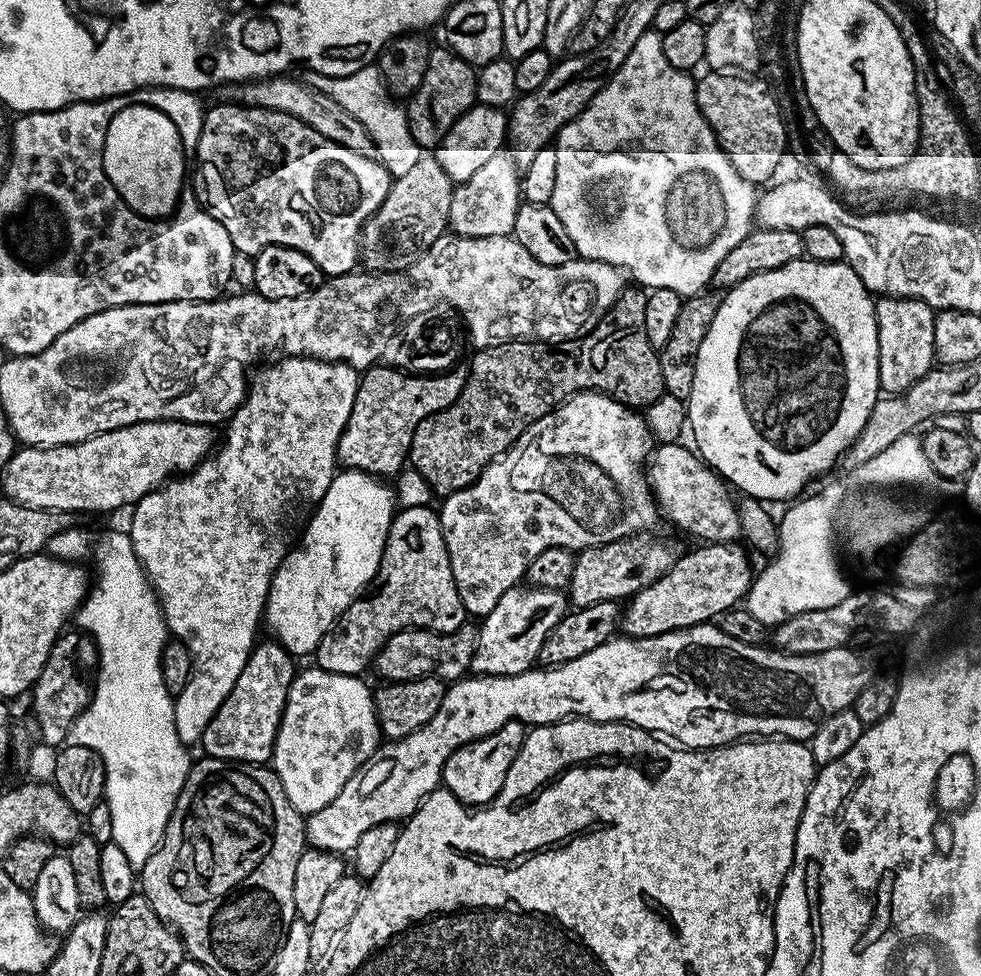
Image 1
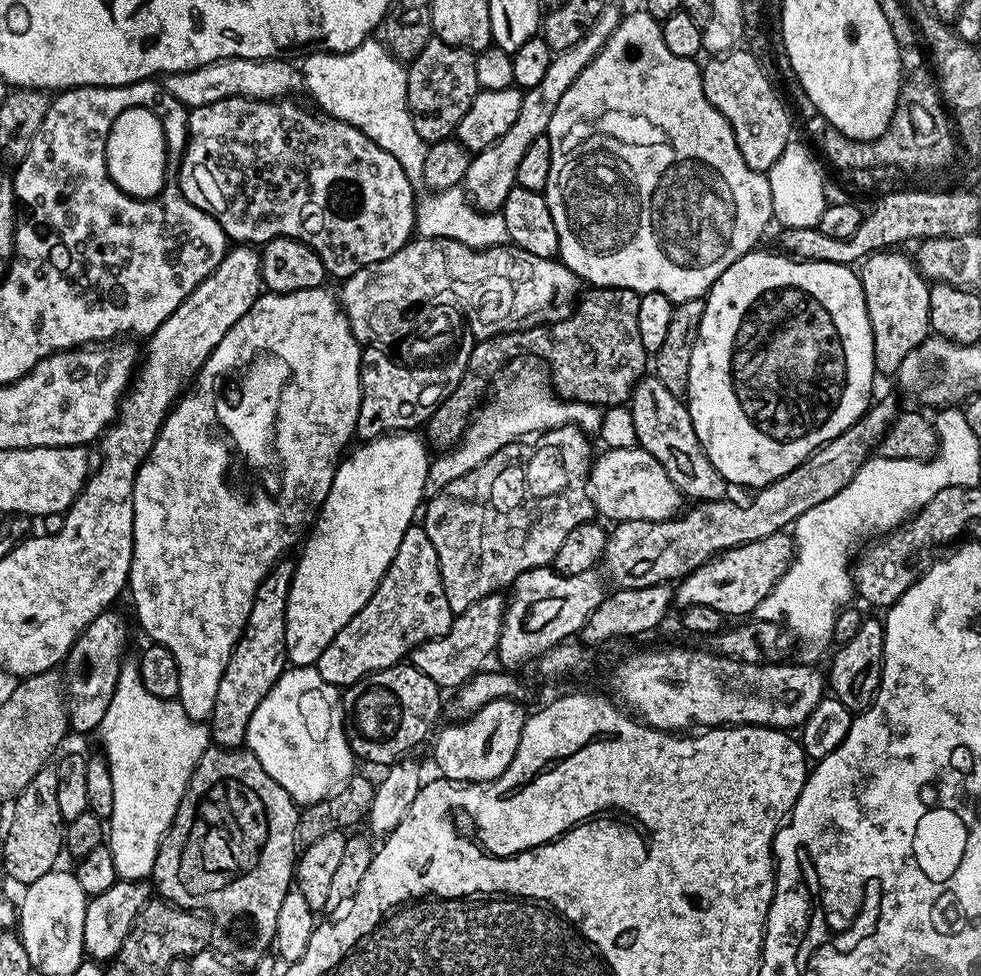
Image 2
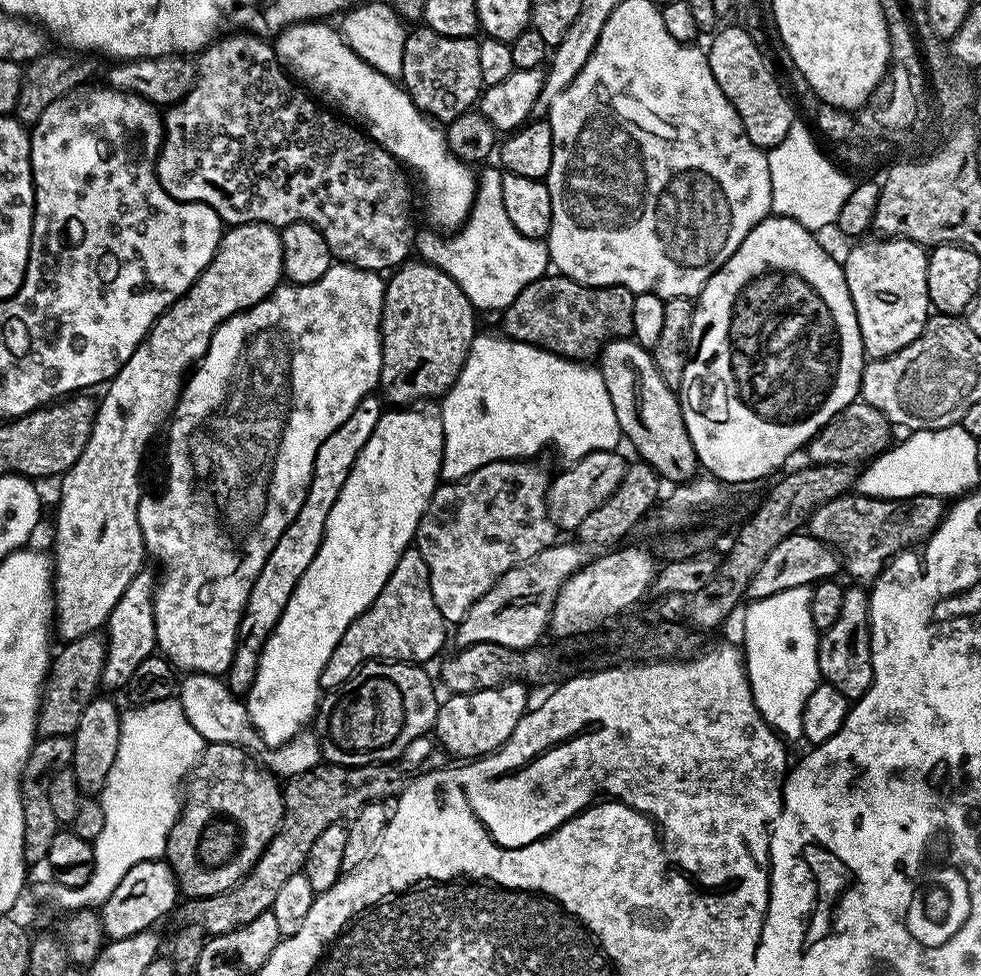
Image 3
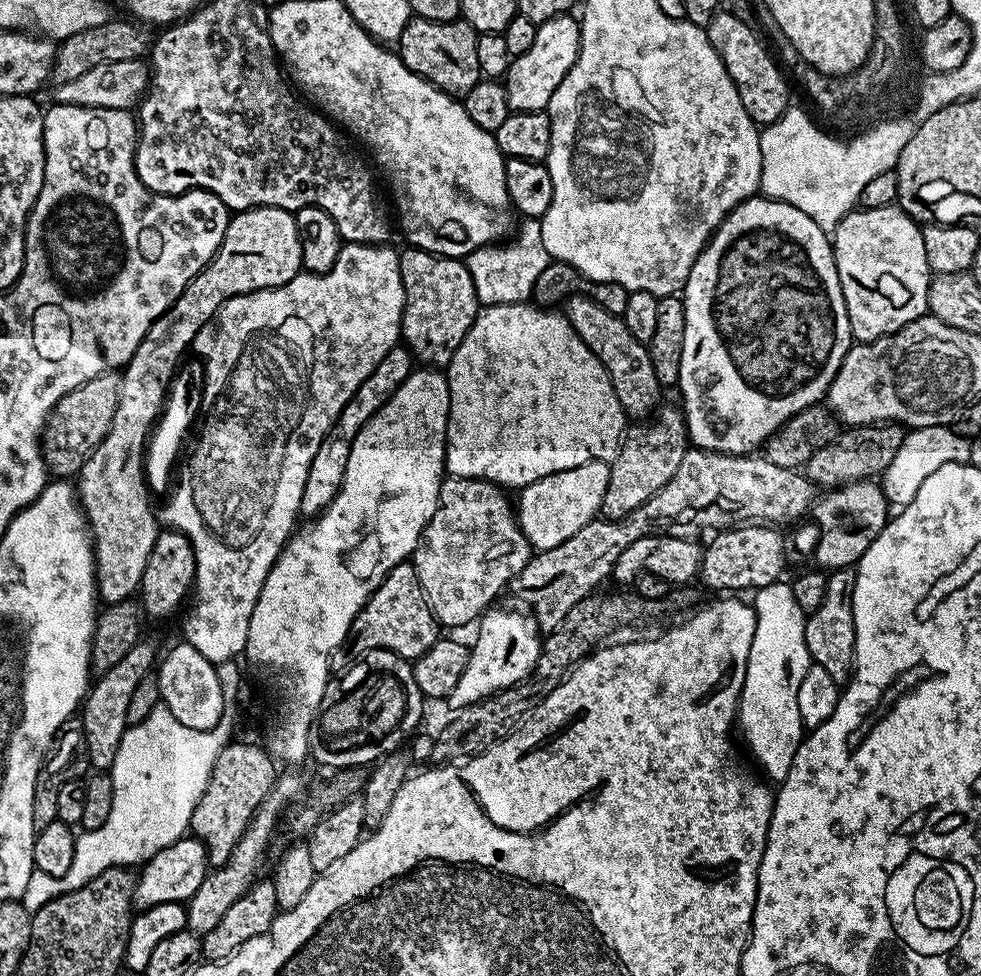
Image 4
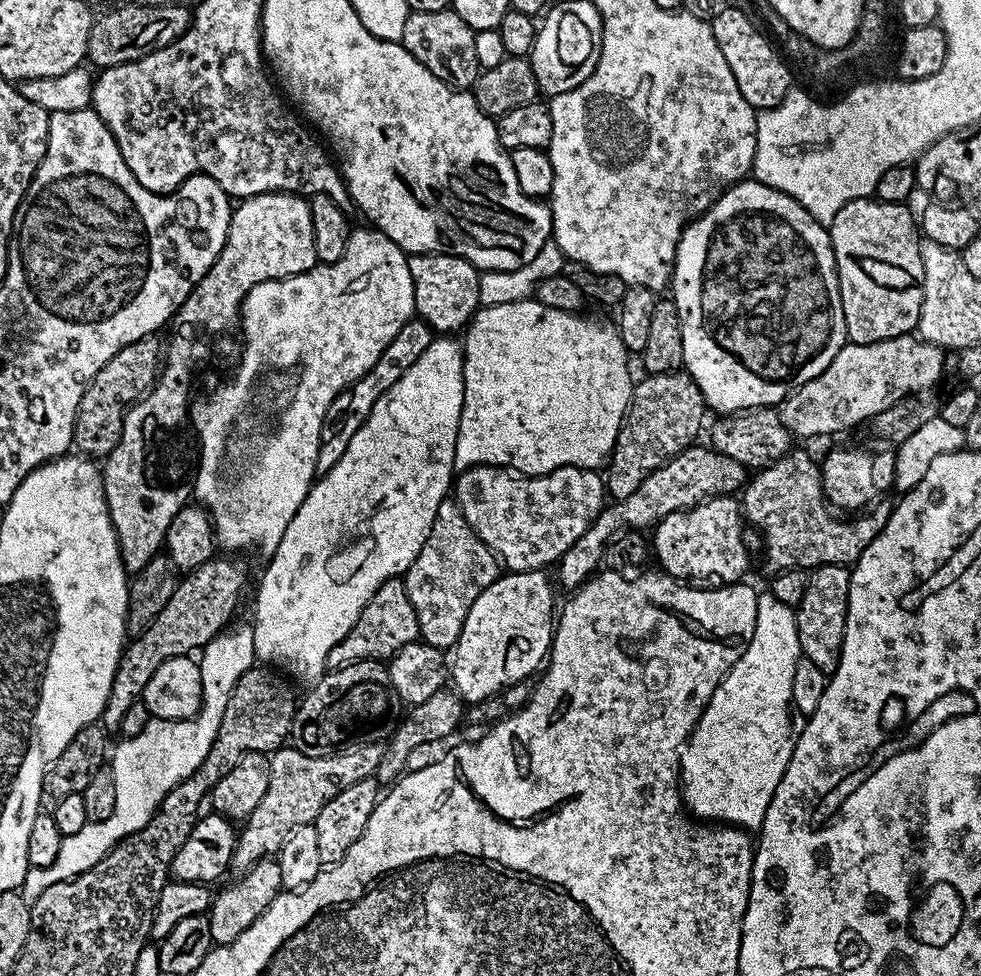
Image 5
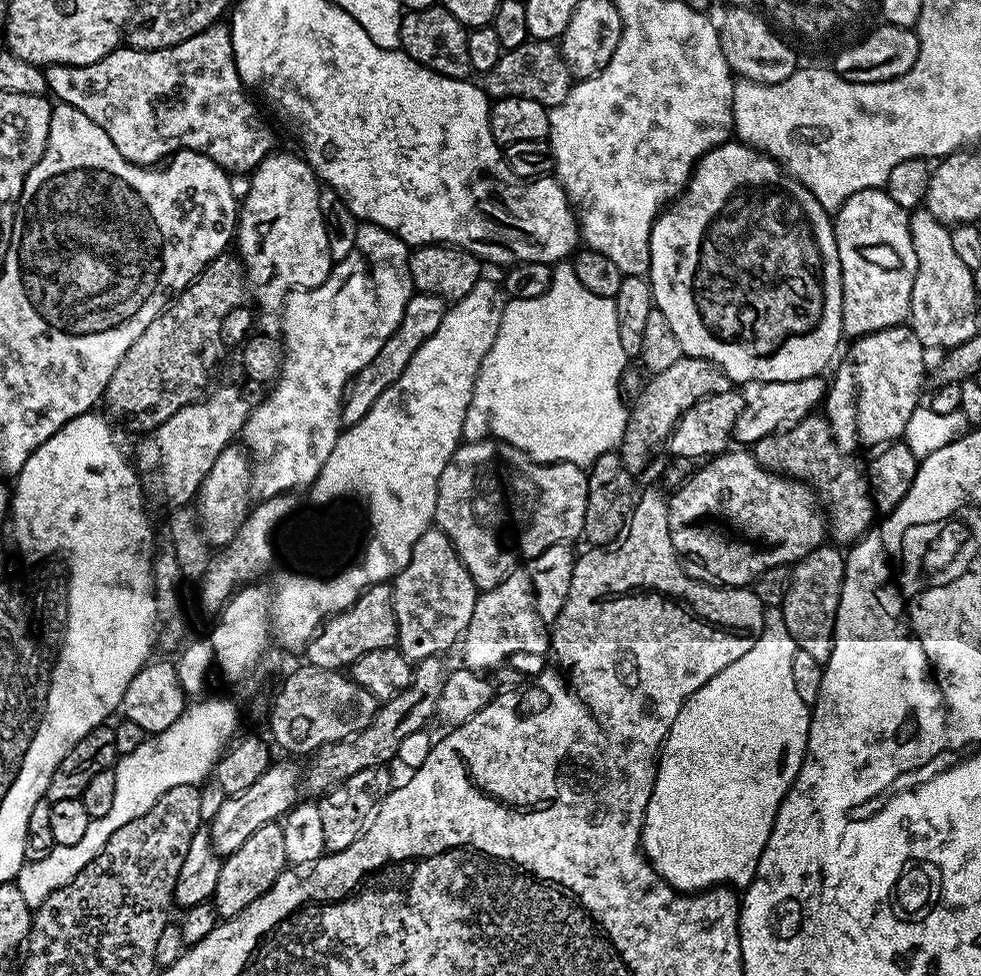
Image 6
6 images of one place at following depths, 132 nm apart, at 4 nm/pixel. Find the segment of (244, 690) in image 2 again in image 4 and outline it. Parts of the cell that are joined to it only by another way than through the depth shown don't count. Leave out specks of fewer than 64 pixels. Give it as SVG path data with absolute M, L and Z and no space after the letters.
M397 346L390 349L386 358L382 358L382 362L378 362L378 366L374 366L370 378L366 378L366 382L362 382L362 386L358 386L358 390L350 398L350 402L346 402L342 414L338 414L336 425L326 434L322 446L318 446L318 454L314 454L314 462L310 462L310 474L306 474L306 486L302 486L301 517L319 517L320 513L325 512L332 505L342 486L342 478L346 474L346 462L350 462L350 450L354 446L362 426L366 426L366 422L370 422L370 418L374 418L374 414L378 414L378 410L382 410L382 406L394 394L394 390L398 390L398 386L402 386L402 382L406 382L406 378L413 370L414 357L412 353L403 346Z

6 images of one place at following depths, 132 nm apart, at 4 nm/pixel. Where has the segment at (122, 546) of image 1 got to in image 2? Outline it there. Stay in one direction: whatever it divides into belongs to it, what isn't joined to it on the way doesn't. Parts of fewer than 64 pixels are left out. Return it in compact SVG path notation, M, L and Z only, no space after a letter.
M126 662L120 667L118 686L114 690L114 698L110 698L106 718L102 718L100 723L99 736L104 747L102 755L110 766L110 778L114 778L114 810L112 819L106 824L106 843L110 854L114 854L114 870L119 879L147 881L152 875L160 843L164 841L188 788L192 771L210 746L210 732L201 721L189 718L179 699L154 698L154 694L142 686L139 667Z

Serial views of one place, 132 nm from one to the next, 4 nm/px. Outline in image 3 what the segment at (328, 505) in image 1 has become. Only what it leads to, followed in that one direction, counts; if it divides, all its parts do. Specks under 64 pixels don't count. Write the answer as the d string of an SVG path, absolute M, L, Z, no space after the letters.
M428 402L421 408L424 408L421 412L415 412L417 410L415 407L400 406L395 410L388 410L392 412L385 411L381 415L378 426L374 426L374 434L370 438L370 442L366 442L366 446L362 446L362 454L358 454L358 458L350 470L350 478L346 478L346 486L342 486L342 494L338 494L338 502L334 502L334 510L330 510L330 518L326 518L324 541L318 550L318 554L314 554L314 562L310 562L306 574L302 574L302 578L298 582L294 594L290 594L290 598L286 602L286 610L282 610L282 618L278 618L278 622L274 626L270 638L265 642L264 649L260 651L260 661L258 662L256 677L252 683L252 689L246 694L246 707L248 710L249 725L254 729L255 735L257 732L269 744L267 746L269 749L275 750L281 748L283 744L290 742L290 738L294 738L298 733L305 731L309 727L309 724L316 715L318 707L316 699L322 695L320 675L326 666L326 662L330 662L330 654L334 654L334 646L338 646L338 642L342 638L342 634L346 634L350 622L357 620L374 602L374 598L378 598L378 594L382 590L382 586L386 586L386 582L390 578L390 574L394 570L398 558L416 539L416 531L420 525L422 514L428 508L430 498L436 493L438 487L440 463L442 462L442 454L444 453L444 435L442 434L442 418L440 417L439 403Z

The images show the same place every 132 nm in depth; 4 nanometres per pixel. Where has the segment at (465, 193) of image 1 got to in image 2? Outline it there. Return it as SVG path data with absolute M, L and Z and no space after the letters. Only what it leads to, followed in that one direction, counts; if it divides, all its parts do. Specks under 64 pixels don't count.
M610 2L598 14L594 26L583 36L570 50L562 50L555 53L550 62L550 70L542 77L542 82L538 86L527 89L522 95L522 110L518 110L518 118L514 118L514 123L510 125L510 130L502 134L490 146L486 146L482 151L475 153L470 162L470 166L464 175L463 191L467 193L473 204L481 212L499 213L504 207L506 198L512 188L517 187L516 175L518 174L518 162L522 162L526 150L539 136L545 135L550 126L550 118L554 118L554 110L558 110L558 102L562 102L562 94L570 90L574 78L586 70L586 66L596 55L606 46L606 42L614 34L614 30L619 26L622 19L622 11L616 2Z

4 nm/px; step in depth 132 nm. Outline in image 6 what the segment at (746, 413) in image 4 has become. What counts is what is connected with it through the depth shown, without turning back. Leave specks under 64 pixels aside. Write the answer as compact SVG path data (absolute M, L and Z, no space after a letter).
M720 144L696 163L682 194L677 195L666 210L661 211L652 221L650 266L646 275L652 286L655 307L666 314L674 334L678 334L678 342L682 342L684 355L713 360L737 385L753 383L752 385L759 386L820 376L823 368L831 362L840 340L842 341L842 278L833 217L820 205L818 198L814 198L814 194L806 190L806 186L789 176L767 152L757 152L749 144Z

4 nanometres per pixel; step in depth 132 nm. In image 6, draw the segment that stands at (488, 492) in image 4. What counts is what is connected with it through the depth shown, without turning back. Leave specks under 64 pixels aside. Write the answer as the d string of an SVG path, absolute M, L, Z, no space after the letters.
M430 527L414 542L410 562L391 581L396 615L396 642L407 660L419 662L457 647L474 614L478 589L470 570L461 562L450 538L441 528Z

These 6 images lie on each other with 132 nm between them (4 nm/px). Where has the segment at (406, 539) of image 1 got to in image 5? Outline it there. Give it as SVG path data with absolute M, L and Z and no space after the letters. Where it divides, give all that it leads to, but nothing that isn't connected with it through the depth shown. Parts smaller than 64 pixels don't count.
M403 579L387 580L382 586L378 586L374 598L366 602L350 634L346 634L346 638L342 638L342 642L338 642L334 650L330 650L328 668L345 668L347 664L353 664L359 660L387 661L395 652L402 650L402 646L417 643L419 634L418 618L406 594Z

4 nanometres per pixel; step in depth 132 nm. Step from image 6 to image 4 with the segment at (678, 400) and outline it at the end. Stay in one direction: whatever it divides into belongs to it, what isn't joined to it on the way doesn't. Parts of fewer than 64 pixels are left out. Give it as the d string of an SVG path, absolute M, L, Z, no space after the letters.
M679 407L655 409L653 418L649 424L636 428L627 433L626 439L621 443L620 451L616 453L610 462L610 482L606 486L606 494L602 498L602 506L599 515L606 520L622 520L631 512L638 510L642 502L646 502L682 466L682 458L690 447L688 438L688 425L684 422L683 411Z

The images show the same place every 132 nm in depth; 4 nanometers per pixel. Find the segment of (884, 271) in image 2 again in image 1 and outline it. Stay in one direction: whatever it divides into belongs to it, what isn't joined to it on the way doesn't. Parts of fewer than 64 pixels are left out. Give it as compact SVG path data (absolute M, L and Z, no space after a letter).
M884 296L875 301L878 326L878 378L884 394L901 392L932 371L936 360L934 322L936 312L926 302L901 296Z

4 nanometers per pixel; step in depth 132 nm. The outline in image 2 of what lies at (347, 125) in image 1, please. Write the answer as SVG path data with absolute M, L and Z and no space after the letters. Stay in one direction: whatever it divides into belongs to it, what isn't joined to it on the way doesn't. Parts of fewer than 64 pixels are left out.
M226 58L218 62L210 62L206 66L198 66L194 70L185 72L170 72L163 77L162 83L164 91L178 102L182 102L184 107L191 110L210 106L214 102L222 102L226 98L238 98L245 96L248 100L279 100L291 97L292 92L300 92L302 88L300 69L294 63L284 60L285 58L273 58L271 60L259 60L258 58Z

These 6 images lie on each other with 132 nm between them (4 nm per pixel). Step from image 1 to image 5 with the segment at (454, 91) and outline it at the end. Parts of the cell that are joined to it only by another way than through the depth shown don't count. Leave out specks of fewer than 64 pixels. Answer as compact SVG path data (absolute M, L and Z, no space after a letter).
M451 7L442 10L409 11L406 27L402 29L402 43L405 50L414 54L434 78L449 84L451 88L468 90L480 76L482 71L478 62L478 54L474 50L476 32Z

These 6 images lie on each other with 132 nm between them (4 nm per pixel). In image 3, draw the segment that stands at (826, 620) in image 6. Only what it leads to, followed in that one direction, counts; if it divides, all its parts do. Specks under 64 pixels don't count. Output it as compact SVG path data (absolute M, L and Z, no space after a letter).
M845 587L842 606L838 610L838 618L834 618L834 626L830 630L819 633L816 649L818 650L818 666L823 683L834 686L838 694L842 694L849 702L861 700L872 685L872 651L870 650L870 618L868 617L869 593L863 587Z

